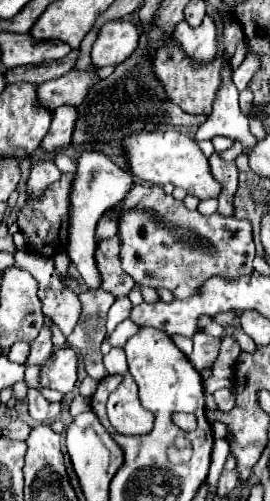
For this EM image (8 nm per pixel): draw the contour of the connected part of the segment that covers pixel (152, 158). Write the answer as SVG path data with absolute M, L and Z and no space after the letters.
M168 130L168 132L134 132L132 136L128 136L122 142L122 150L126 156L126 164L130 168L130 172L140 178L146 180L150 184L174 184L176 188L184 188L188 190L188 194L206 200L206 198L218 198L220 192L220 184L210 176L210 168L206 164L206 156L200 152L198 144L182 134L180 130Z

